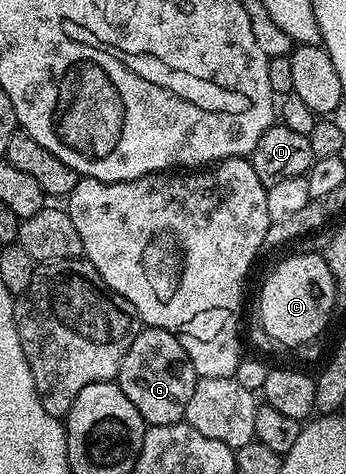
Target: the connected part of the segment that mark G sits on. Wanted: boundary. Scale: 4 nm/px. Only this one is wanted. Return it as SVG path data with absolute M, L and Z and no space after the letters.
M144 326L122 358L118 383L122 394L126 394L142 414L145 425L151 426L183 421L186 402L190 402L190 394L194 394L197 379L179 336L161 328Z

